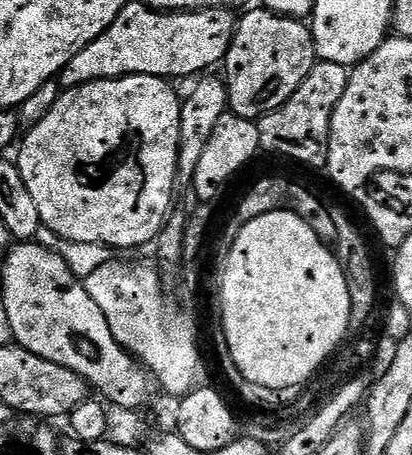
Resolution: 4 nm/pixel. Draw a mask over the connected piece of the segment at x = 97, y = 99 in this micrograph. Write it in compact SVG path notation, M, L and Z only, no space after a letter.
M139 73L131 77L89 81L74 89L59 92L52 111L48 111L48 115L44 115L40 123L29 126L27 133L30 134L21 138L22 150L16 156L16 164L24 179L24 187L28 187L28 195L32 195L32 203L36 203L36 211L40 211L40 219L47 230L50 228L56 236L63 237L66 241L75 241L78 245L111 245L114 249L134 249L137 245L148 244L149 241L151 244L157 238L158 232L166 226L166 218L172 212L170 204L174 201L174 189L178 185L182 97L170 85L173 84L167 78Z

